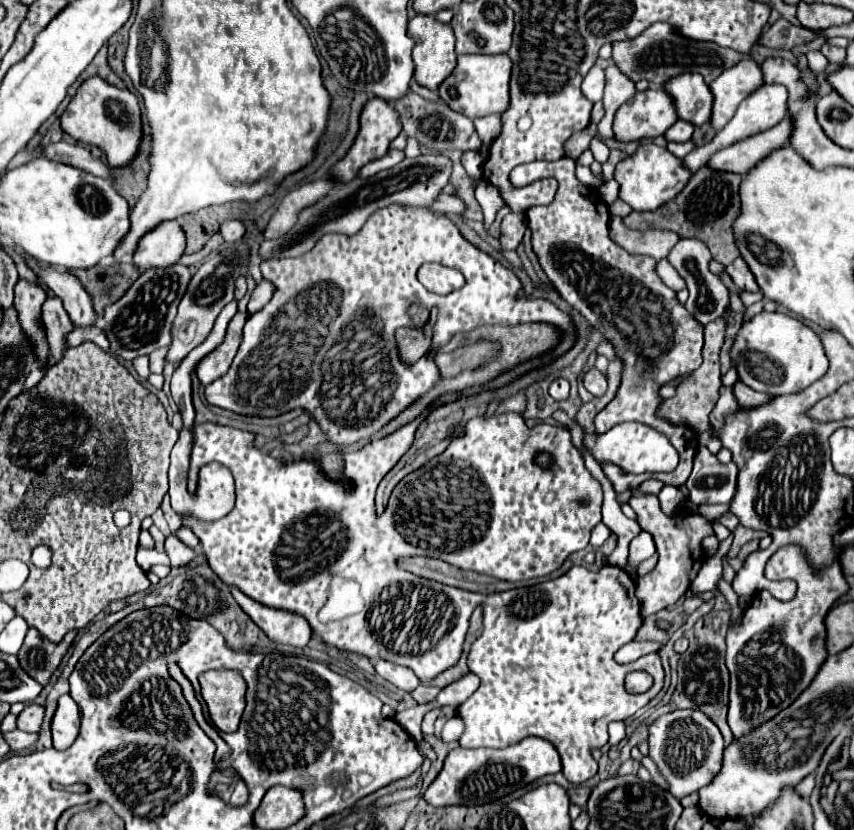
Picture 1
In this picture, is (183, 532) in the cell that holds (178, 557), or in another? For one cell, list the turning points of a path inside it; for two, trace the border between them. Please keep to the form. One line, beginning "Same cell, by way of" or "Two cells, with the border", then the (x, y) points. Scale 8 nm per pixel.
Two cells, with the border (177, 536), (185, 545), (188, 545), (188, 547), (190, 547), (191, 549), (197, 551)

